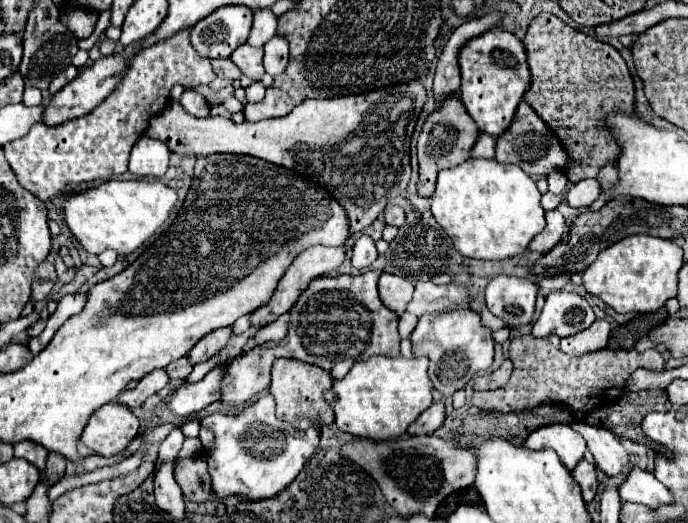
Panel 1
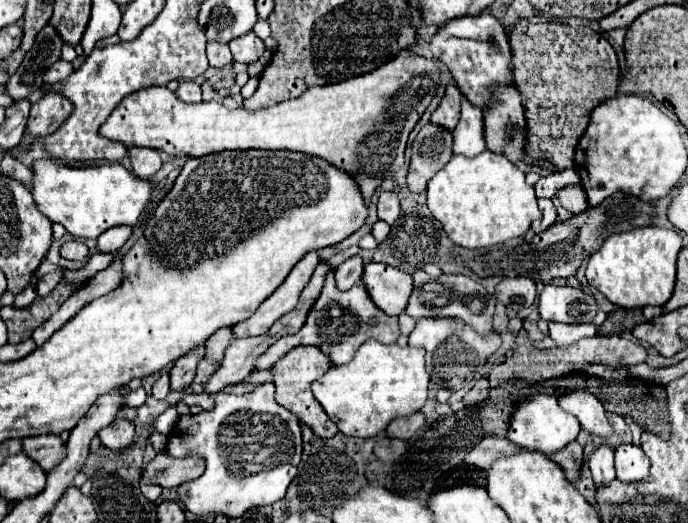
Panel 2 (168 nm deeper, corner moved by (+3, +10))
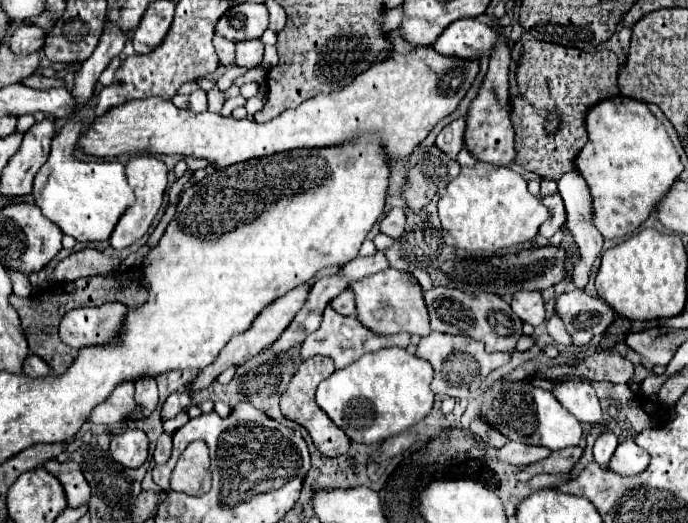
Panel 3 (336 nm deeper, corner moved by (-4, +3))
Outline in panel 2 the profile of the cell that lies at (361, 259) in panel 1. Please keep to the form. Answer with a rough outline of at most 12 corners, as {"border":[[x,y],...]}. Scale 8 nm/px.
{"border":[[360,254],[346,258],[336,268],[336,286],[352,288],[362,276]]}

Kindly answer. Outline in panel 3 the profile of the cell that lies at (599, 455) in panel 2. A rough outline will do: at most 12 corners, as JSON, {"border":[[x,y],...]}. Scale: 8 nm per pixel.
{"border":[[605,429],[595,439],[593,455],[601,467],[609,465],[617,449],[617,435]]}

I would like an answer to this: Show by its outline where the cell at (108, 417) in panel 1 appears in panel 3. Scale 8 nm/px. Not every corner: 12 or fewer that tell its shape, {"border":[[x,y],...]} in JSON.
{"border":[[141,429],[111,439],[117,463],[137,469],[149,457],[149,439]]}

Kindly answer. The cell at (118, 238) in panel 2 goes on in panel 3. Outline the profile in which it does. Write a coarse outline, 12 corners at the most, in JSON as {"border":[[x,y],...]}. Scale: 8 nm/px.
{"border":[[131,157],[125,177],[135,203],[111,233],[123,251],[151,227],[167,189],[161,159]]}

